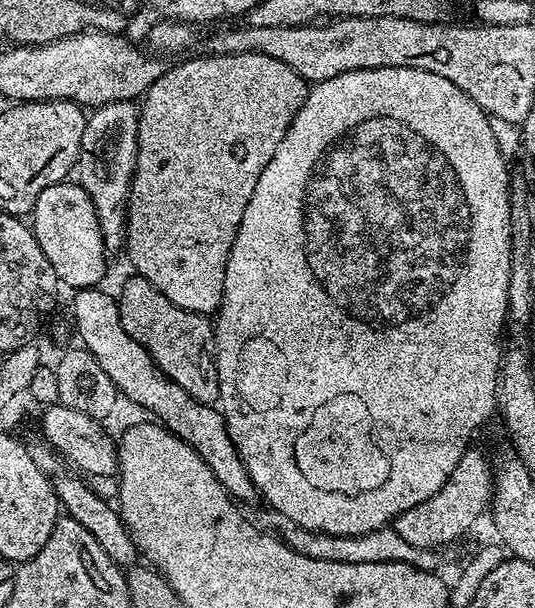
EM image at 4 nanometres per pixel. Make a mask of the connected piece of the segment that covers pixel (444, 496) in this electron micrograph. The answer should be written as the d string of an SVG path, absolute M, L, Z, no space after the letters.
M476 446L466 448L463 458L459 458L459 466L451 470L451 478L443 482L443 486L427 502L419 502L419 506L411 506L403 514L399 514L391 527L398 532L404 541L413 546L444 549L453 546L460 536L465 536L473 528L473 523L486 515L493 499L494 469L491 460L484 456Z

